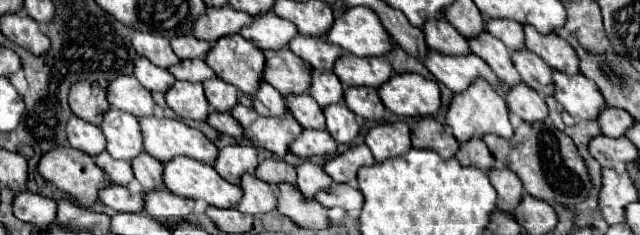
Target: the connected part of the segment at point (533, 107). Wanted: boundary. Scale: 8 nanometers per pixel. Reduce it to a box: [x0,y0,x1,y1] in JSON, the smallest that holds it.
[508,83,548,123]

